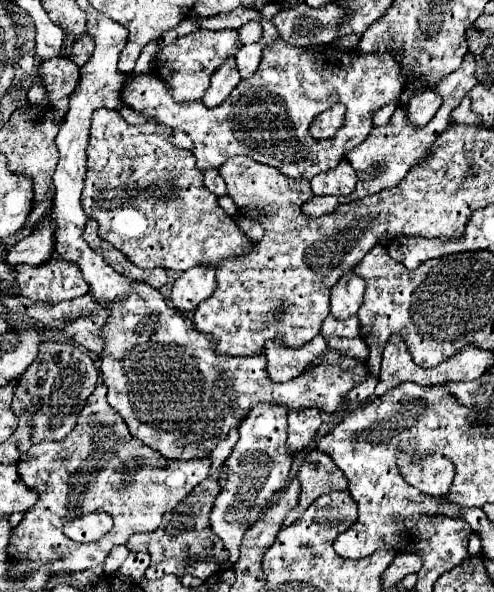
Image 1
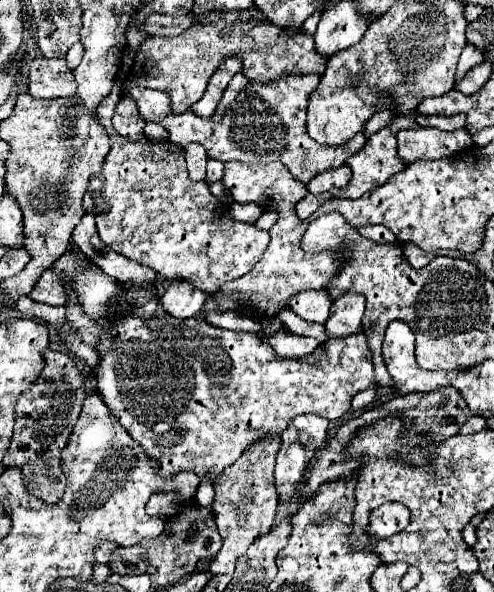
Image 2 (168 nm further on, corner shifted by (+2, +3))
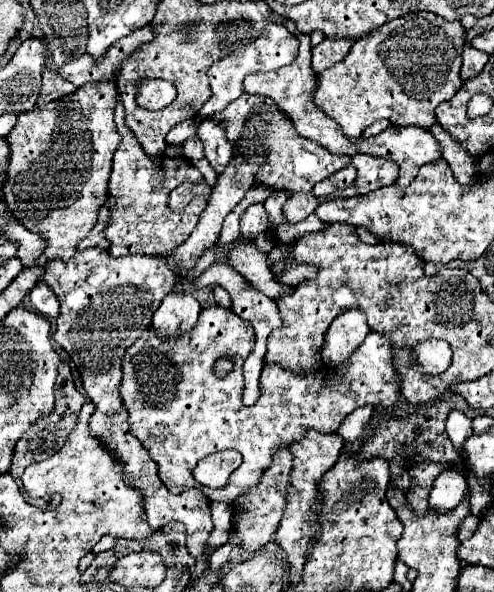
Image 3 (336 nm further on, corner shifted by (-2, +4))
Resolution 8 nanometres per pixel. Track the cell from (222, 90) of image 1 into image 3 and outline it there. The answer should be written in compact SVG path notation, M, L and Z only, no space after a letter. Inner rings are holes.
M267 24L265 30L261 32L261 36L241 48L239 52L231 54L231 56L225 56L221 60L217 60L211 68L209 68L209 82L211 82L211 98L203 104L199 116L201 118L207 118L207 116L213 116L217 112L221 112L221 108L227 108L235 98L239 98L243 94L243 78L247 74L255 74L255 72L269 72L269 70L277 70L281 66L287 66L295 60L297 56L297 38L283 26L279 24Z

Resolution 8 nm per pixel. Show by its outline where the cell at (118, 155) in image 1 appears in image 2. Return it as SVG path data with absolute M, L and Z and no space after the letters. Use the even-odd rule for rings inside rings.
M116 80L109 97L105 97L105 101L101 101L101 105L97 107L97 117L111 137L111 151L105 157L101 175L95 175L89 183L89 189L83 197L85 211L95 215L101 241L115 253L131 261L137 261L145 267L151 267L165 279L191 281L203 293L213 295L223 283L239 279L241 275L253 269L253 265L261 259L261 255L269 245L269 233L257 229L255 225L233 221L229 207L221 205L221 201L211 195L205 181L199 183L191 181L187 175L183 149L179 145L171 141L149 141L149 139L133 143L117 135L111 127L111 117L120 101L122 93L120 86L120 81Z

